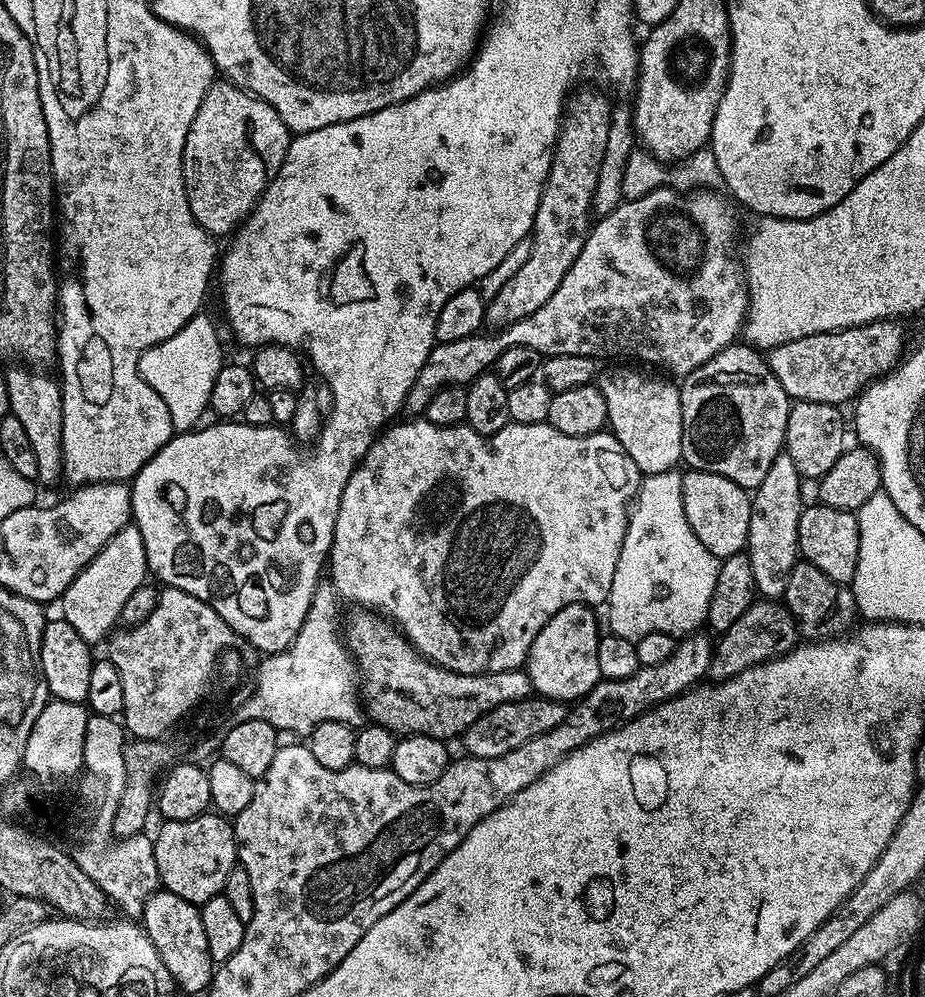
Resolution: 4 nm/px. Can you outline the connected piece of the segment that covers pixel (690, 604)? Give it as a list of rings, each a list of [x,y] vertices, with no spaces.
[[[671,470],[645,475],[636,501],[628,513],[628,531],[618,554],[614,582],[606,601],[608,616],[612,619],[610,632],[633,642],[651,632],[695,633],[701,627],[699,624],[703,625],[707,621],[714,582],[718,582],[720,561],[695,537],[694,530],[686,520],[682,504],[681,473]]]

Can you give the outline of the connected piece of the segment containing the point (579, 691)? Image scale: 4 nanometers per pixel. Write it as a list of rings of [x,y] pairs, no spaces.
[[[585,604],[566,606],[546,623],[538,642],[530,646],[524,668],[533,691],[543,699],[576,702],[601,680],[597,658],[600,630],[593,612],[595,611]]]

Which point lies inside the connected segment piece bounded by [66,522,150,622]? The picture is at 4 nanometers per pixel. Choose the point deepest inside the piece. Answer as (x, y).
(101, 588)

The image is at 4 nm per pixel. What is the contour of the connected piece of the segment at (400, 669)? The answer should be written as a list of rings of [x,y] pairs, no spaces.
[[[384,618],[360,628],[360,661],[355,665],[367,719],[400,736],[456,738],[493,709],[491,680],[475,679],[472,675],[451,672],[433,664]]]

